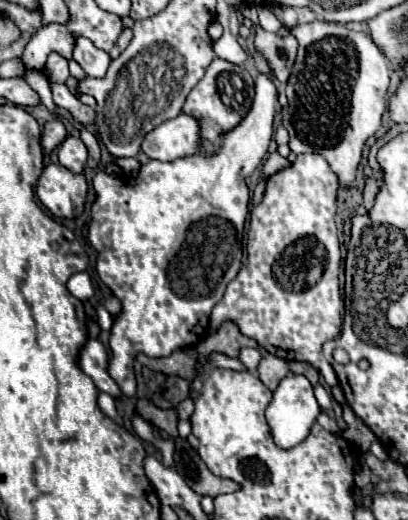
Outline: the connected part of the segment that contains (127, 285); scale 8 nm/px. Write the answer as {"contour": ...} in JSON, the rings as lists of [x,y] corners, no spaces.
{"contour":[[[273,71],[259,73],[255,79],[253,105],[245,119],[241,119],[241,123],[225,135],[227,139],[223,141],[219,153],[213,153],[211,157],[193,155],[169,163],[149,161],[141,167],[137,177],[127,173],[113,177],[105,171],[99,171],[93,177],[93,189],[97,197],[91,205],[89,241],[99,253],[97,273],[101,281],[123,305],[123,311],[113,321],[111,329],[109,347],[113,355],[109,359],[107,371],[125,397],[133,397],[137,391],[133,375],[135,355],[144,352],[150,353],[150,357],[167,357],[179,347],[197,345],[201,339],[205,339],[211,309],[223,297],[227,283],[235,279],[241,267],[241,237],[249,213],[249,187],[245,177],[251,175],[267,155],[273,137],[275,105],[277,87]]]}

